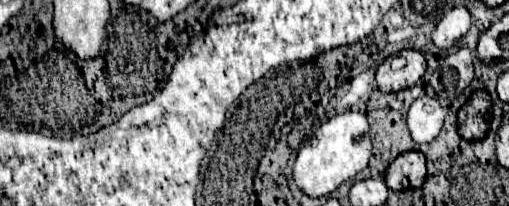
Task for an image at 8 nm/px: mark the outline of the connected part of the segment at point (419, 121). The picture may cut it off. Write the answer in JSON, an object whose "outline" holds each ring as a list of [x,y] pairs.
{"outline":[[[430,96],[416,98],[416,102],[412,102],[408,110],[408,130],[414,142],[418,144],[432,142],[438,136],[444,124],[444,118],[446,118],[446,112],[436,98],[430,98]]]}

